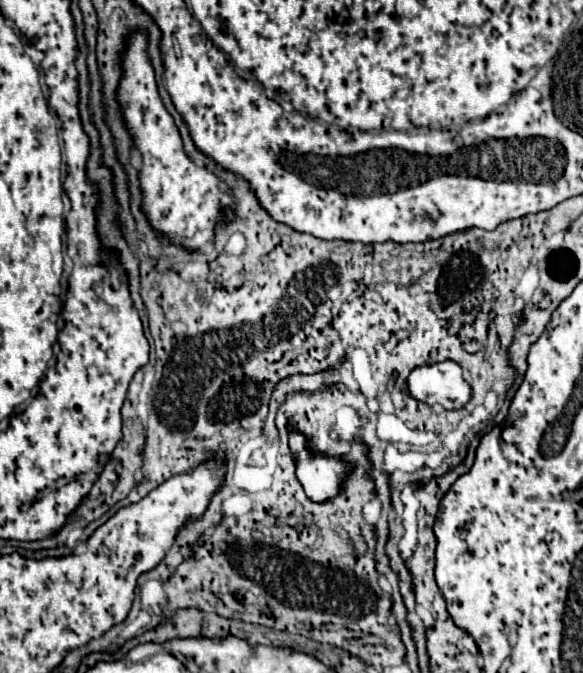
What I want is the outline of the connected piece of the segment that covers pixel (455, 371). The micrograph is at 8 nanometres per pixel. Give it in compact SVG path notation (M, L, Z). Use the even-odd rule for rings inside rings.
M453 360L413 368L407 376L407 392L419 402L429 406L441 404L447 410L457 410L471 398L471 388L463 380L461 366Z

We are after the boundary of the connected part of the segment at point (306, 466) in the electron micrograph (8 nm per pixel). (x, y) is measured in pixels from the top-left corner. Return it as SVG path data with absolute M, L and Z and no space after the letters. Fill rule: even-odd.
M291 434L289 446L291 452L297 456L297 478L303 484L305 494L315 502L323 502L335 496L349 466L321 454L311 454L305 448L305 436L301 434Z

